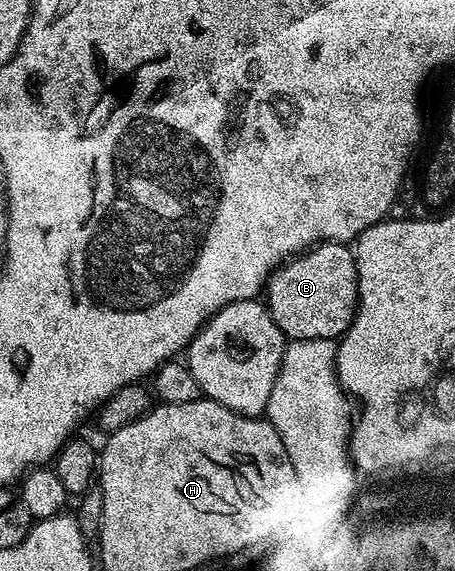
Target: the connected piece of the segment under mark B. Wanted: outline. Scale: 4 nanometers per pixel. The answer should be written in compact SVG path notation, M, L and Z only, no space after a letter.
M318 243L281 264L269 277L267 306L286 340L340 340L357 313L357 256L343 243Z

